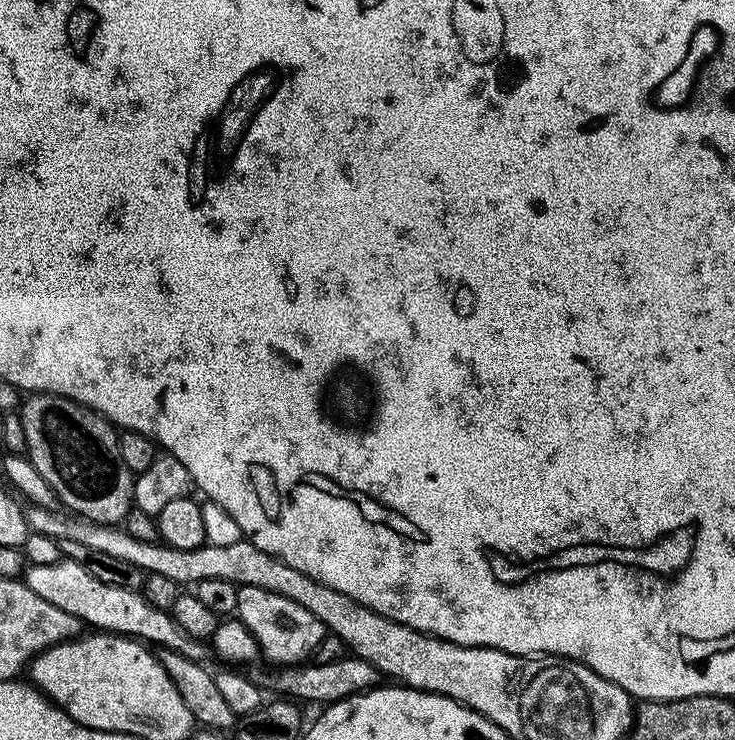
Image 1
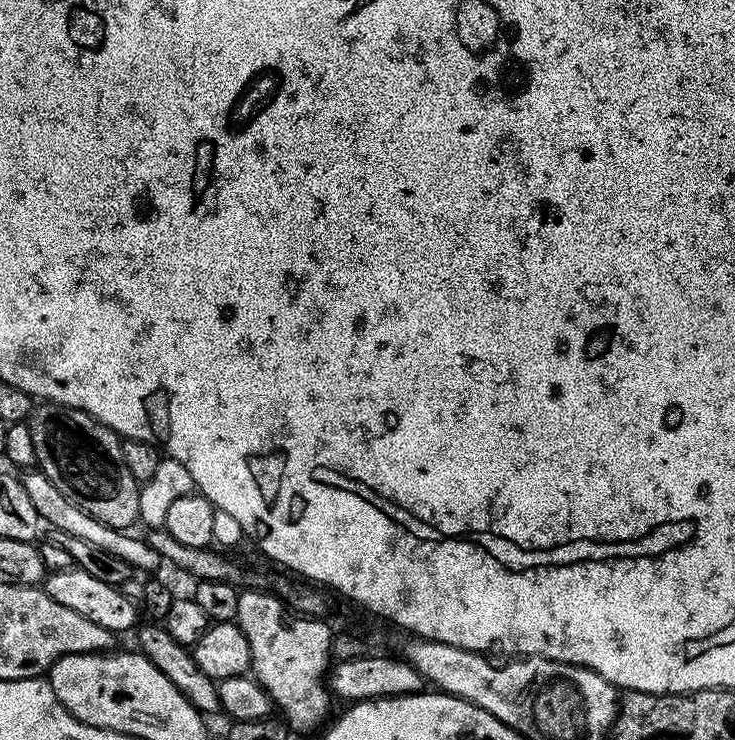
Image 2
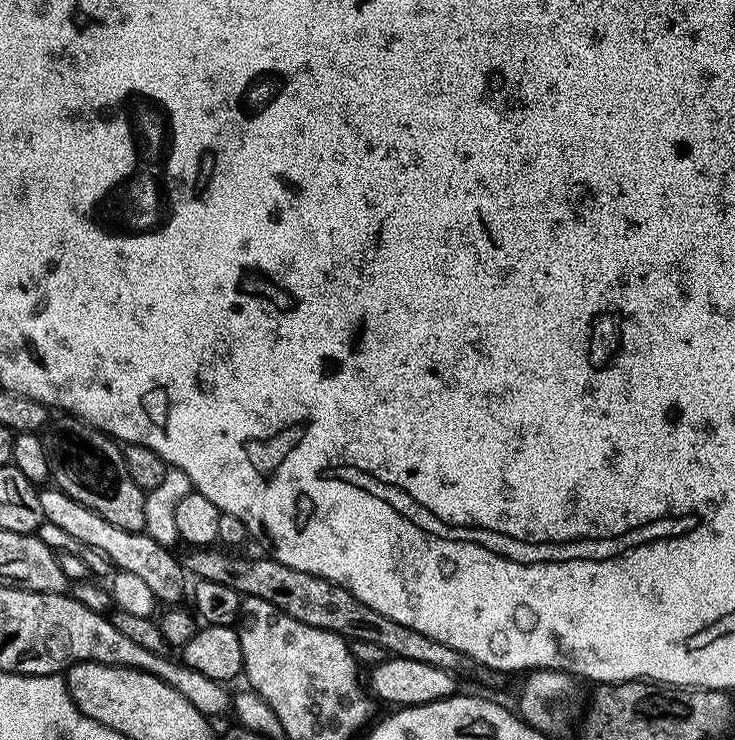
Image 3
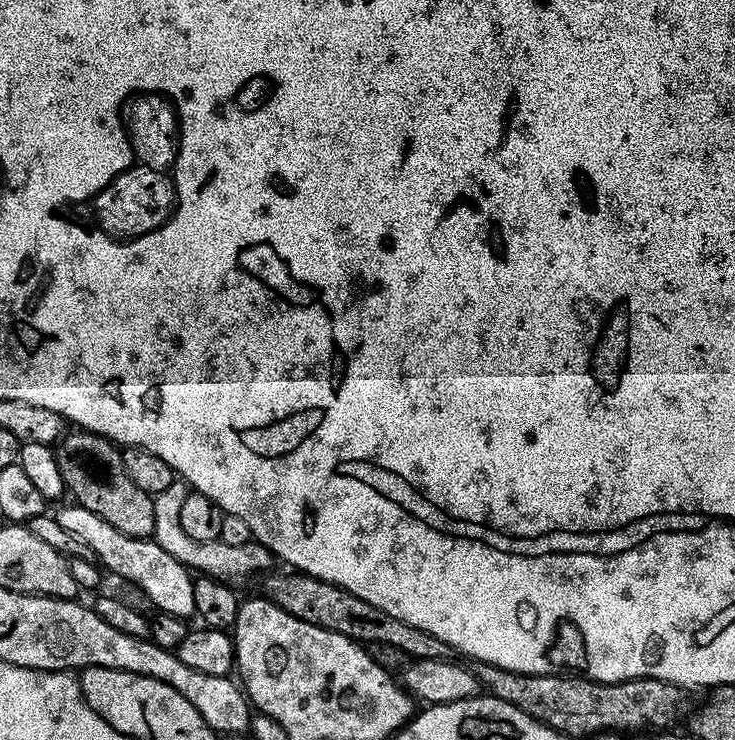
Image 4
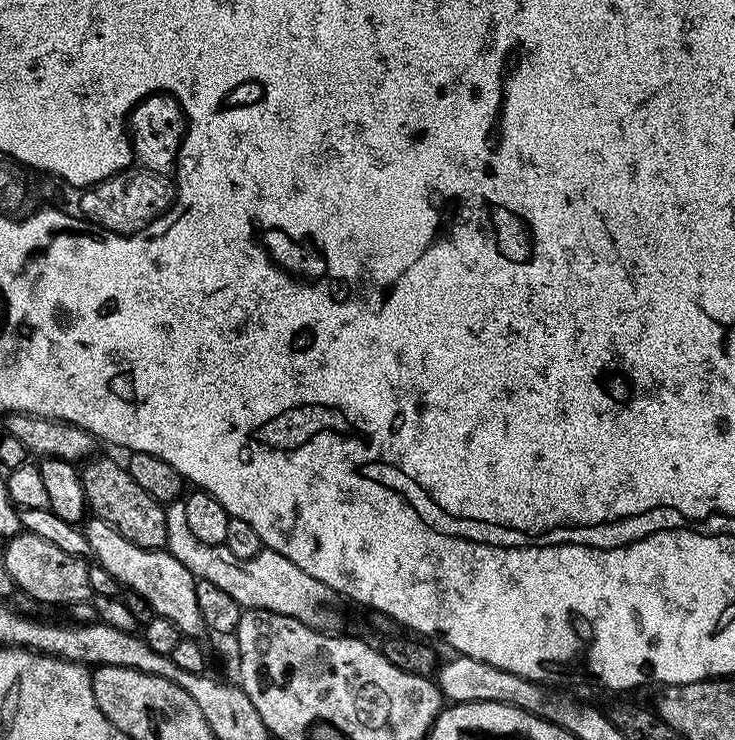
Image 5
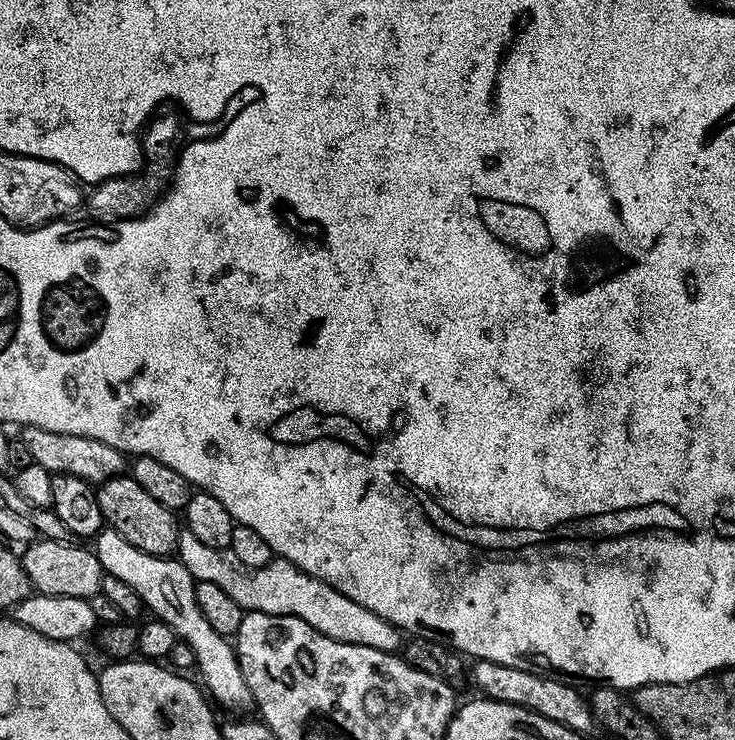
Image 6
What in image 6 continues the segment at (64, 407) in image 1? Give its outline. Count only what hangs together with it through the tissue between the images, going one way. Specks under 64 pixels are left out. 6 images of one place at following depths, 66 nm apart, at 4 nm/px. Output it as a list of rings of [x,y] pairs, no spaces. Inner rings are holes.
[[[121,474],[104,481],[96,488],[96,497],[98,506],[102,506],[105,525],[122,534],[130,546],[138,546],[138,550],[146,550],[146,554],[155,556],[171,557],[175,553],[182,531],[177,513],[150,498],[150,494],[146,494],[146,490],[142,490],[142,486],[138,486],[131,475]]]

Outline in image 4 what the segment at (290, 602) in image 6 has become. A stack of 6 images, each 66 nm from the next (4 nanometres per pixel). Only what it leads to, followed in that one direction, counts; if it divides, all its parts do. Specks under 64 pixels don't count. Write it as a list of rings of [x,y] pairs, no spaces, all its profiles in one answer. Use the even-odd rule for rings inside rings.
[[[176,479],[167,490],[162,490],[162,494],[152,497],[154,502],[154,530],[151,539],[156,541],[170,558],[182,562],[184,567],[196,574],[212,576],[215,580],[221,580],[224,584],[241,586],[247,582],[251,576],[267,573],[274,564],[274,557],[263,544],[253,542],[246,546],[226,546],[226,542],[221,540],[211,540],[210,542],[194,542],[186,530],[182,530],[182,522],[178,522],[182,511],[182,502],[186,502],[189,494],[189,487],[185,481]]]

